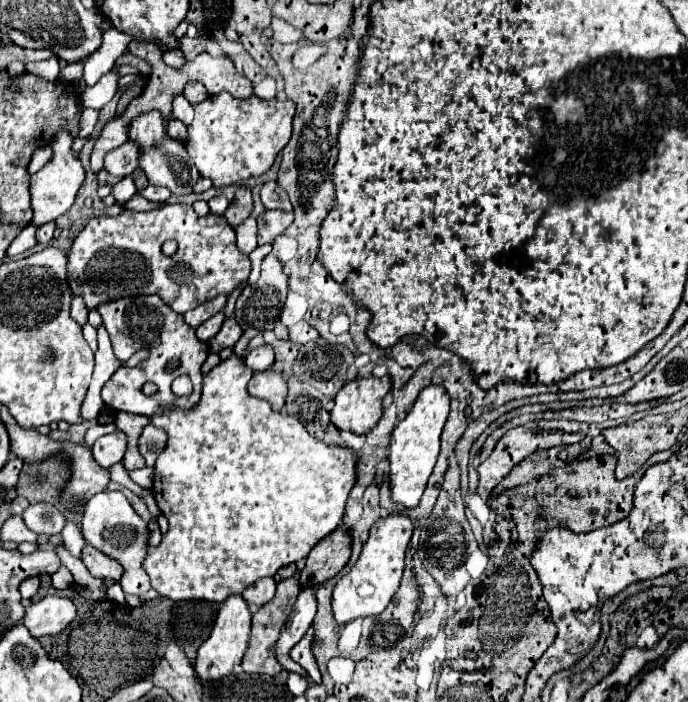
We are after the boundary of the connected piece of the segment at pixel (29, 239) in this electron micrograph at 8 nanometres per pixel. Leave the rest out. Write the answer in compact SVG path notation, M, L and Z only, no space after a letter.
M29 224L25 230L21 230L21 234L19 234L19 236L13 240L13 244L9 246L7 256L19 256L19 254L27 252L29 248L33 248L33 246L37 244L35 234L37 234L37 226L31 226L31 224Z

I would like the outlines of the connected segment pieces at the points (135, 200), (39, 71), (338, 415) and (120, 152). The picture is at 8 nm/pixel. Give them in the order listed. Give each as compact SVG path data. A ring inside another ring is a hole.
M137 194L137 196L133 196L133 198L127 202L125 208L135 210L135 212L141 212L141 210L155 210L155 208L161 208L161 206L165 206L165 204L163 204L163 202L149 202L147 198L141 198L141 194Z
M47 58L47 60L41 60L41 62L29 62L27 64L29 74L37 74L37 76L47 78L47 80L57 80L59 70L61 70L61 66L59 66L57 58Z
M369 376L355 378L345 384L337 396L331 410L331 422L339 430L349 430L353 434L367 434L383 414L383 398L391 390L391 378Z
M125 142L123 146L111 150L105 156L105 170L117 178L125 178L137 168L137 156L139 156L137 144Z

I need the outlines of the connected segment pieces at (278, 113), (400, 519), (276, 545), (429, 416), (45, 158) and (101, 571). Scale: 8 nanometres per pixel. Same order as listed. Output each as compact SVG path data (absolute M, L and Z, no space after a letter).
M219 92L195 106L195 120L189 126L189 140L185 142L185 148L189 156L193 158L199 174L211 178L213 186L219 188L227 184L239 184L241 180L247 180L253 176L257 178L265 174L273 166L277 154L283 150L283 146L291 138L293 114L295 114L295 106L291 100L261 100L257 96L237 100L229 96L227 92Z
M389 514L387 518L379 518L371 526L359 560L333 590L333 616L339 624L347 624L359 616L377 616L387 608L393 594L399 590L405 568L405 550L409 546L411 532L413 524L403 514Z
M235 354L229 360L219 362L205 378L203 378L203 394L201 400L197 402L197 408L191 410L171 410L161 416L153 416L151 424L157 428L163 428L169 434L169 442L165 450L159 454L157 464L155 464L155 478L153 478L153 496L157 500L159 510L163 516L169 520L169 532L163 536L161 544L157 548L151 548L143 568L151 578L151 586L161 594L171 598L173 602L181 600L207 600L207 602L223 602L229 594L241 594L245 588L249 588L253 582L265 576L275 576L279 568L287 564L295 564L301 558L307 558L311 548L327 534L331 534L343 518L345 512L345 502L349 498L349 492L353 490L357 482L357 450L353 448L343 448L335 444L325 444L317 438L313 438L305 426L301 426L301 420L275 412L269 402L257 400L247 392L249 378L253 376L253 370L245 366L241 358Z
M427 386L419 398L415 400L413 408L401 420L393 434L391 434L391 452L389 452L389 462L391 462L391 500L397 504L403 504L407 508L415 508L423 496L423 490L427 486L427 480L431 476L431 470L437 462L439 454L439 438L443 432L443 426L449 416L449 394L443 386Z
M49 145L36 150L32 156L31 164L29 164L29 172L35 174L41 166L45 166L49 162L49 158L52 158L52 156L53 151Z
M85 546L81 552L81 560L87 566L87 570L95 576L95 578L113 578L119 580L121 578L121 566L117 566L115 560L107 558L105 554L101 554L99 550L95 550L93 546Z

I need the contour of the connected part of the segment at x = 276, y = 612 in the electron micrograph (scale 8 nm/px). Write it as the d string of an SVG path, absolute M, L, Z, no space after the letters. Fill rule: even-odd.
M297 578L281 580L281 582L277 584L277 594L275 594L275 598L273 598L271 602L267 602L265 606L261 606L257 614L253 614L251 640L249 640L249 648L247 648L247 652L245 652L245 656L243 656L243 662L241 662L243 672L277 676L277 674L283 670L281 662L277 662L277 656L273 654L273 646L277 644L281 626L285 624L285 618L289 618L289 608L291 608L293 602L297 600L297 594L299 594L299 580L297 580Z

